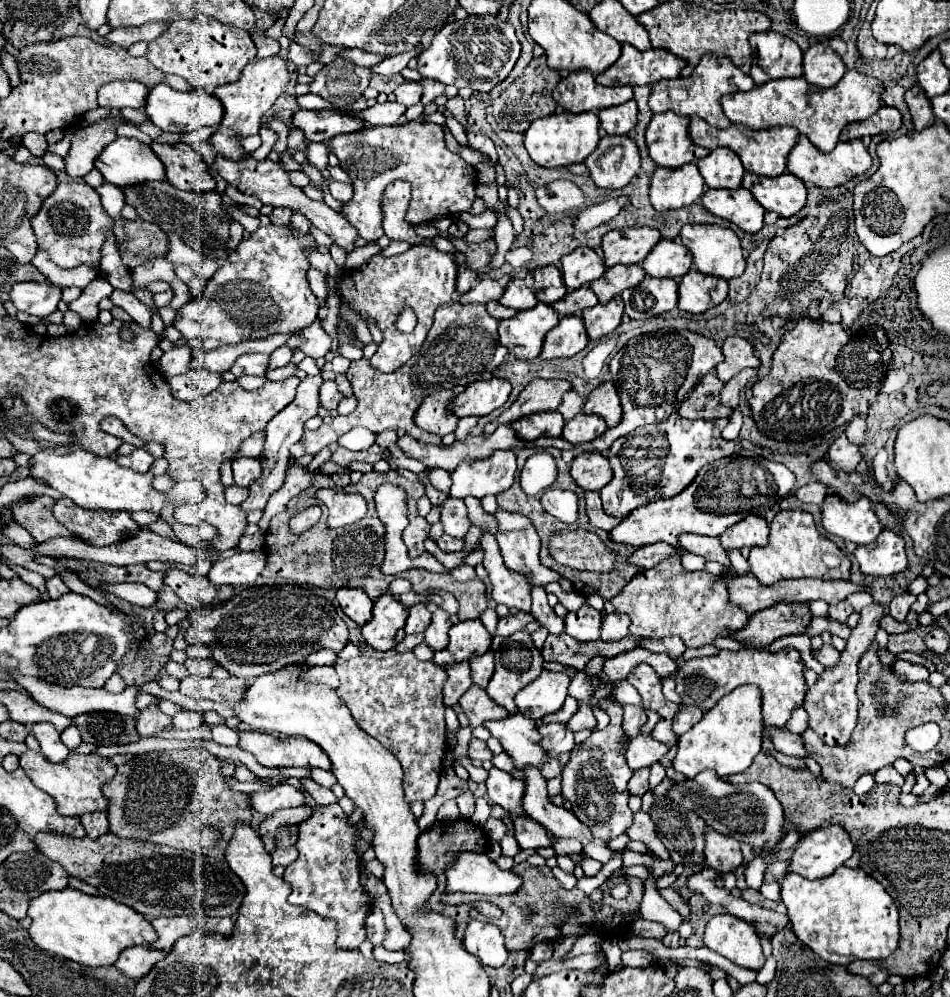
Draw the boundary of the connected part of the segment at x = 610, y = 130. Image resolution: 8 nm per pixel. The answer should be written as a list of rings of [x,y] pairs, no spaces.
[[[634,99],[612,109],[602,109],[598,113],[600,127],[608,135],[626,135],[630,129],[636,127],[636,115],[638,115],[638,107]]]

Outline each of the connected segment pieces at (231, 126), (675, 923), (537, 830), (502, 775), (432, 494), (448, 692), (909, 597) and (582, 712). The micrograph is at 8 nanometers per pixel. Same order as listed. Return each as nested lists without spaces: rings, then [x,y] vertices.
[[[278,55],[268,57],[268,59],[254,59],[250,61],[240,79],[236,83],[220,85],[214,89],[214,97],[220,99],[224,105],[224,119],[220,123],[220,129],[210,137],[212,149],[216,155],[222,155],[232,161],[242,161],[246,157],[246,151],[242,147],[242,139],[248,135],[256,135],[262,127],[262,117],[264,113],[274,105],[274,101],[284,93],[288,85],[288,71],[286,71],[286,61],[280,59]]]
[[[650,871],[650,879],[646,881],[644,888],[645,890],[639,909],[641,918],[662,923],[667,926],[670,932],[678,931],[682,917],[659,894],[652,871]]]
[[[512,817],[514,829],[516,829],[516,841],[522,849],[540,849],[540,847],[552,847],[548,831],[530,817]]]
[[[492,767],[486,779],[486,787],[488,787],[488,797],[496,805],[502,805],[504,809],[510,809],[510,811],[520,807],[520,797],[524,793],[524,781],[514,779],[512,773]]]
[[[428,471],[423,473],[423,476],[418,476],[419,481],[425,487],[425,491],[426,491],[425,494],[428,497],[428,499],[431,501],[431,504],[433,506],[441,504],[447,497],[443,493],[439,492],[434,487],[432,487],[430,481],[428,481],[427,474]]]
[[[468,661],[446,667],[446,673],[448,673],[448,685],[444,685],[444,703],[448,707],[454,707],[458,699],[466,693],[466,689],[472,685]]]
[[[904,591],[900,595],[896,595],[892,601],[890,601],[890,615],[896,621],[904,621],[908,611],[910,611],[910,605],[916,601],[916,595],[912,595],[910,591]]]
[[[578,701],[578,711],[576,711],[576,715],[566,723],[566,727],[576,733],[576,731],[582,731],[582,729],[594,729],[594,725],[596,725],[596,719],[594,719],[594,715],[592,715],[590,705],[586,705],[584,701]]]

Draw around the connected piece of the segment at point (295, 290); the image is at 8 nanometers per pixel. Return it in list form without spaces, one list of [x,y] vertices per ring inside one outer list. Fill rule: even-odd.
[[[268,225],[266,229],[254,231],[248,239],[242,239],[240,245],[228,255],[224,265],[212,275],[208,281],[208,289],[198,299],[192,299],[182,309],[178,309],[174,327],[178,323],[178,331],[182,337],[194,339],[216,339],[220,343],[240,343],[240,341],[252,341],[252,339],[266,339],[278,333],[300,333],[306,327],[310,327],[320,309],[320,301],[310,289],[308,283],[308,253],[318,251],[318,243],[310,233],[298,231],[294,225]]]

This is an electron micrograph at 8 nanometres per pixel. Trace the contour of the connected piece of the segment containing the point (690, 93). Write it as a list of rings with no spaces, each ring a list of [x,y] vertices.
[[[704,55],[698,63],[698,67],[692,71],[690,77],[678,77],[678,79],[664,79],[652,87],[650,95],[650,109],[654,113],[664,113],[664,111],[674,111],[676,115],[700,115],[704,121],[708,121],[716,129],[728,129],[732,123],[724,115],[720,99],[726,93],[736,93],[736,91],[750,91],[754,87],[754,81],[750,75],[744,75],[738,67],[732,65],[728,57],[720,55]]]

